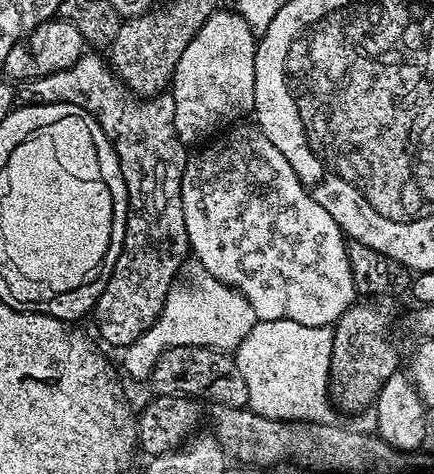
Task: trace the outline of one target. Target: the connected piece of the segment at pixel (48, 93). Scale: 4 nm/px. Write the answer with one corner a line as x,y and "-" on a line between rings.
83,53
75,64
63,71
53,71
38,79
27,79
17,88
16,95
23,104
41,105
43,103
70,103
78,106
94,118
97,127
107,135
119,158
127,185
127,225
124,233
123,249
113,266
110,276
105,276
102,292
94,303
92,318
98,326
97,338
103,344
111,343
118,349
125,349
143,334
157,319
166,304
166,294
174,286
184,266
182,254
187,254
186,226
182,208
182,174
186,168
188,151
178,140
173,128
173,113
176,105
170,93
153,97
132,97
114,74
109,62
101,54

